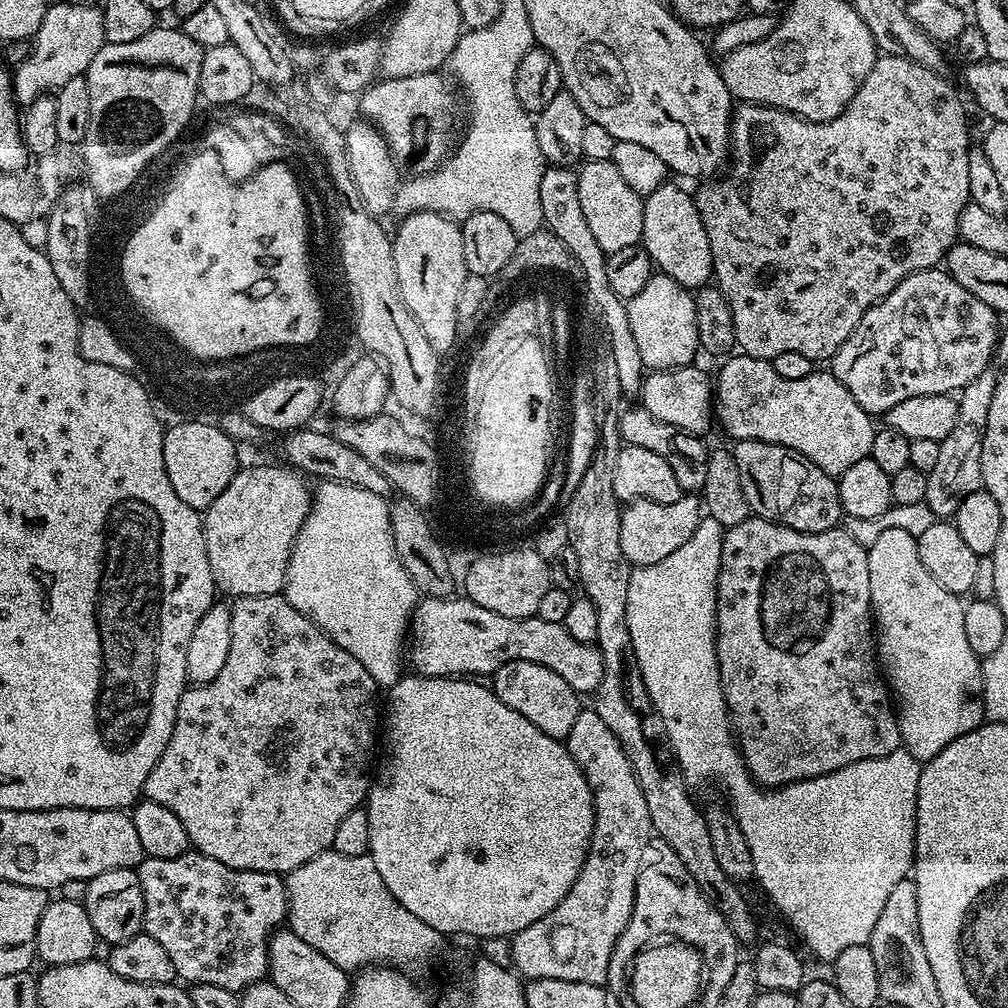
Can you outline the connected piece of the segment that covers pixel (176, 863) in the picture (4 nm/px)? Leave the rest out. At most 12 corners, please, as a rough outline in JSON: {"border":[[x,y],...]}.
{"border":[[195,850],[138,871],[181,981],[265,979],[277,873]]}

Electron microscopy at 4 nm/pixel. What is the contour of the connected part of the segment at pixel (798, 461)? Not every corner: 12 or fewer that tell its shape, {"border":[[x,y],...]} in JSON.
{"border":[[738,440],[742,494],[761,520],[830,532],[840,486],[810,458]]}

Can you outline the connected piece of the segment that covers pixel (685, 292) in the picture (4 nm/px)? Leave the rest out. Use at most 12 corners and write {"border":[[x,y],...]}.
{"border":[[654,274],[628,321],[648,370],[679,370],[698,356],[696,301]]}

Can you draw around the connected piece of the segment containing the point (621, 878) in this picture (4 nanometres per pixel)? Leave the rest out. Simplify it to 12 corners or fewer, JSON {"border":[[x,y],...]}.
{"border":[[581,710],[566,747],[592,840],[562,902],[511,937],[525,981],[603,985],[633,923],[652,819],[618,738]]}

